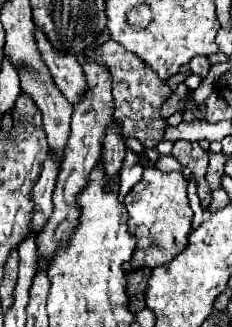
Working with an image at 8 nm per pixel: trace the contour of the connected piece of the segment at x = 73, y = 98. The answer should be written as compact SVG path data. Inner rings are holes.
M35 29L35 37L37 37L37 47L41 51L41 57L49 67L55 85L71 105L77 105L87 89L87 79L81 65L77 65L77 57L53 53L49 41L45 41L39 29Z

